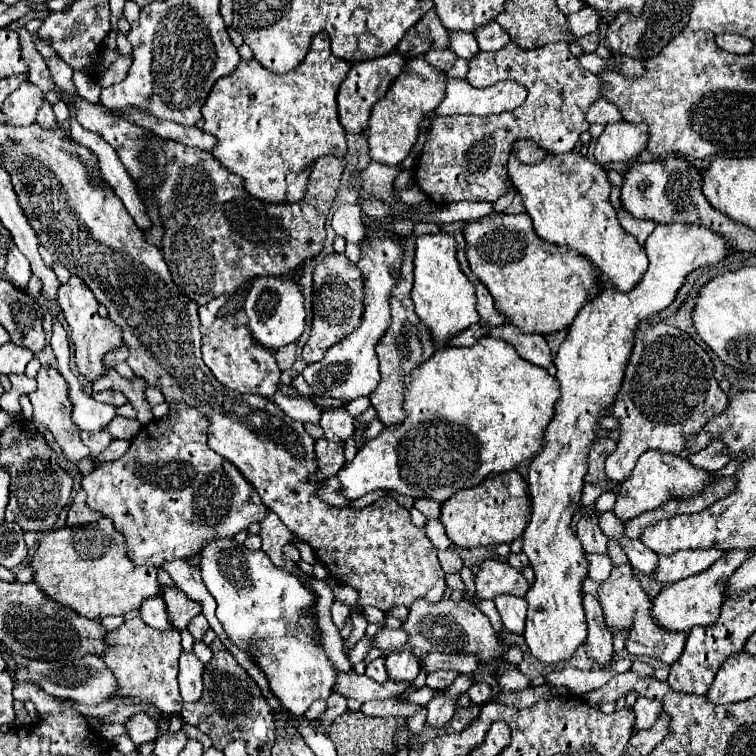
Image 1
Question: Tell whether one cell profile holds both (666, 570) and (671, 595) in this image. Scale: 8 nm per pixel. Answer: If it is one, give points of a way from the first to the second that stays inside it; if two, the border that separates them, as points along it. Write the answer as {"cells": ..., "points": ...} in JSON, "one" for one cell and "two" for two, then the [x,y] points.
{"cells":"two","points":[[665,585],[700,574],[700,572],[708,570],[712,564],[715,564],[716,560],[720,559]]}

